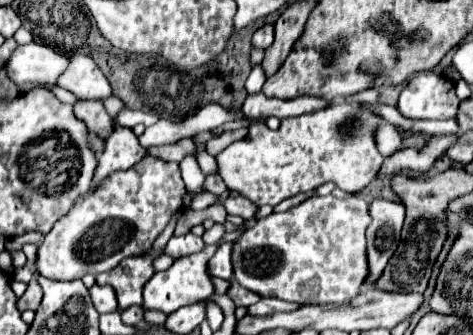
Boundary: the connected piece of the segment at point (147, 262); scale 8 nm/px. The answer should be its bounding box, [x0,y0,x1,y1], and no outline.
[96,215,176,311]

